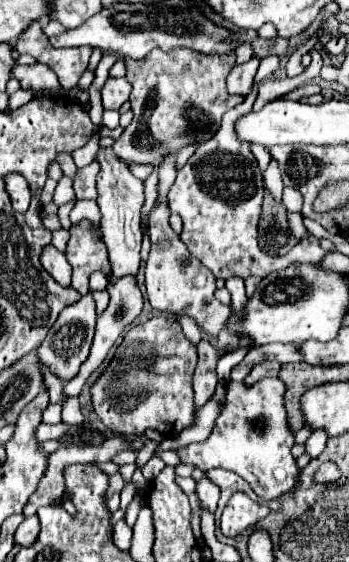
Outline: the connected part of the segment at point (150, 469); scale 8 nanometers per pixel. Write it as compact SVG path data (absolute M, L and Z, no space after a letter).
M151 457L143 467L141 467L141 473L143 473L143 477L147 479L147 481L153 481L157 475L159 475L159 471L165 467L165 463L159 459L159 457Z

